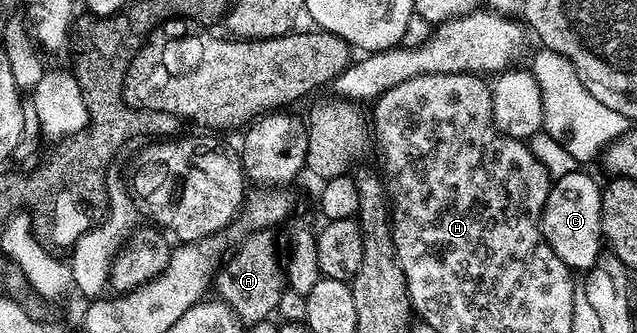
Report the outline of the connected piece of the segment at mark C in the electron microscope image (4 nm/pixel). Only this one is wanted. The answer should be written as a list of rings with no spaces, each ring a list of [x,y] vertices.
[[[568,171],[561,179],[557,178],[553,182],[546,197],[542,220],[544,237],[554,249],[554,253],[558,253],[558,257],[562,257],[562,261],[566,261],[566,265],[576,273],[591,271],[602,254],[601,190],[601,184],[596,184],[586,172]]]

